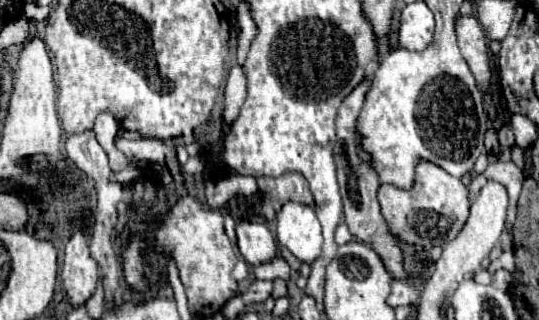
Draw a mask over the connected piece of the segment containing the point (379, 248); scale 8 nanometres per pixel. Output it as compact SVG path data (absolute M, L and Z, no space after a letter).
M365 78L341 104L339 114L337 114L337 144L335 144L335 164L337 164L337 180L341 186L341 196L343 196L343 214L345 214L345 224L349 226L351 234L369 244L377 256L383 260L387 272L395 278L395 280L403 280L405 278L405 270L403 270L403 254L401 248L397 244L397 236L389 230L387 220L381 214L381 206L377 200L377 188L379 188L379 180L375 170L371 170L371 166L367 164L369 156L361 152L359 148L359 134L355 128L359 110L363 106L365 100L365 92L369 88L369 78Z

